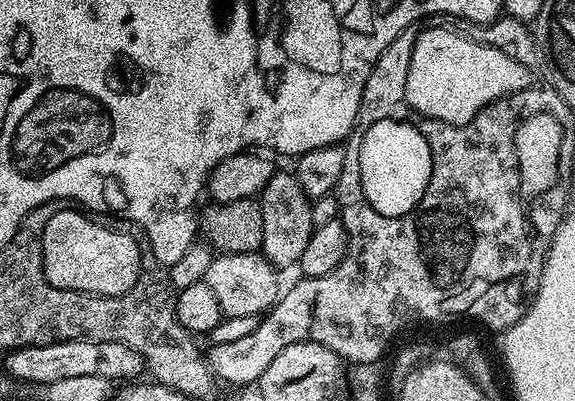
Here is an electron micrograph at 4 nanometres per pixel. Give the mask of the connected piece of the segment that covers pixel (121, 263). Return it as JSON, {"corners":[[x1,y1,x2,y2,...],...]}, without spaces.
{"corners":[[60,207,48,219,42,234,42,264,46,280,54,288,120,296,139,279,144,251,128,233,104,227,85,217,81,210]]}

